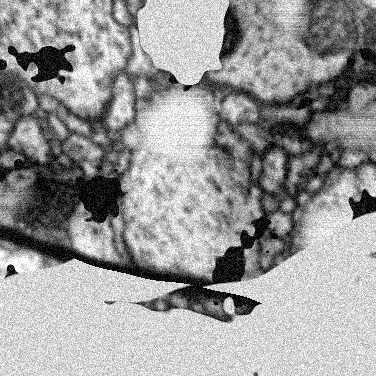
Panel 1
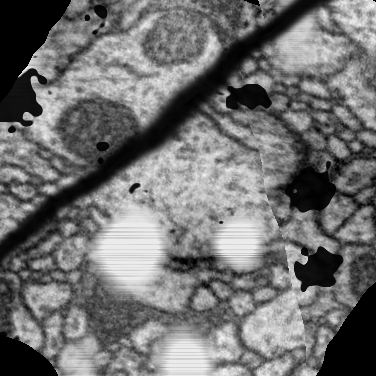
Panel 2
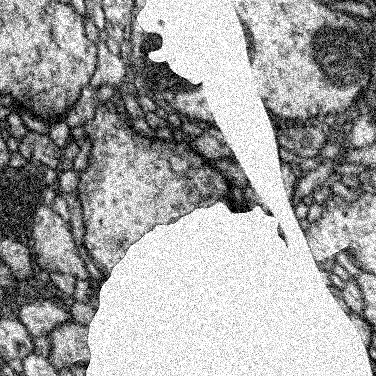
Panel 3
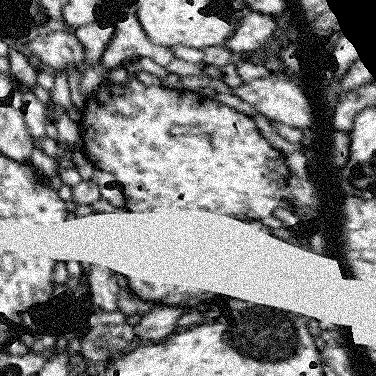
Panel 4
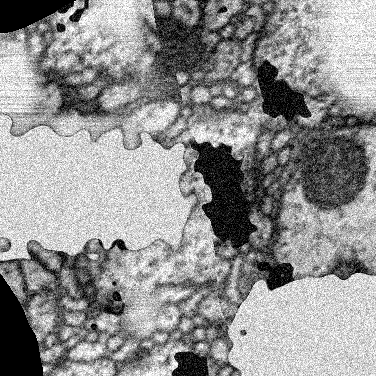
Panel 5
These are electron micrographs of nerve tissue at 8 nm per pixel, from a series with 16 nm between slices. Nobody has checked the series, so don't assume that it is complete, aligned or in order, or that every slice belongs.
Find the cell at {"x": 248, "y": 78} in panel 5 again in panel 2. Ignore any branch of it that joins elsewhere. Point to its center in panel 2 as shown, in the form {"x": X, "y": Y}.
{"x": 67, "y": 227}

